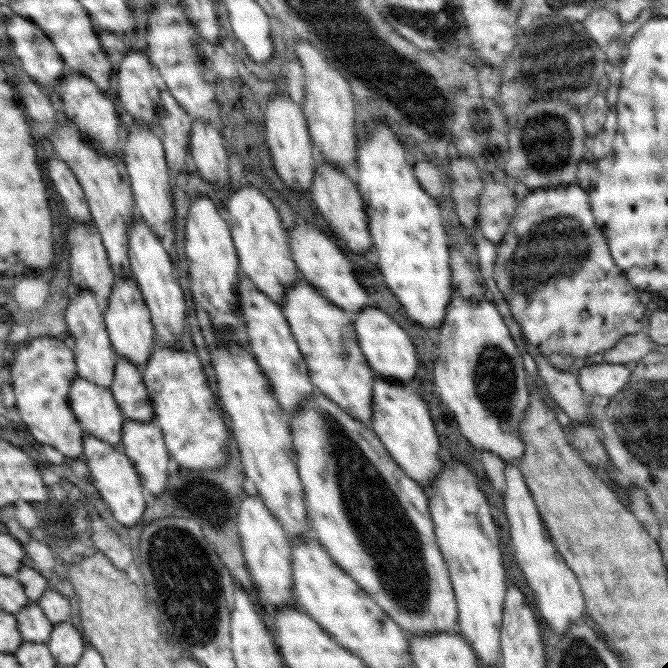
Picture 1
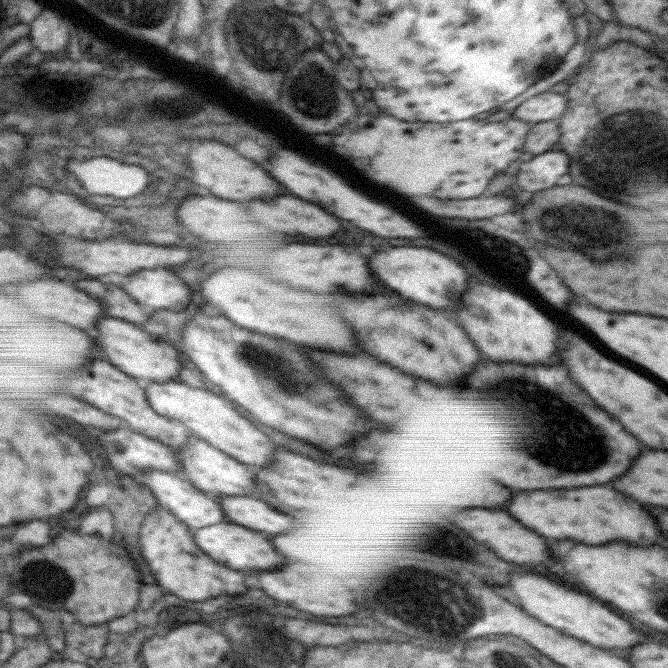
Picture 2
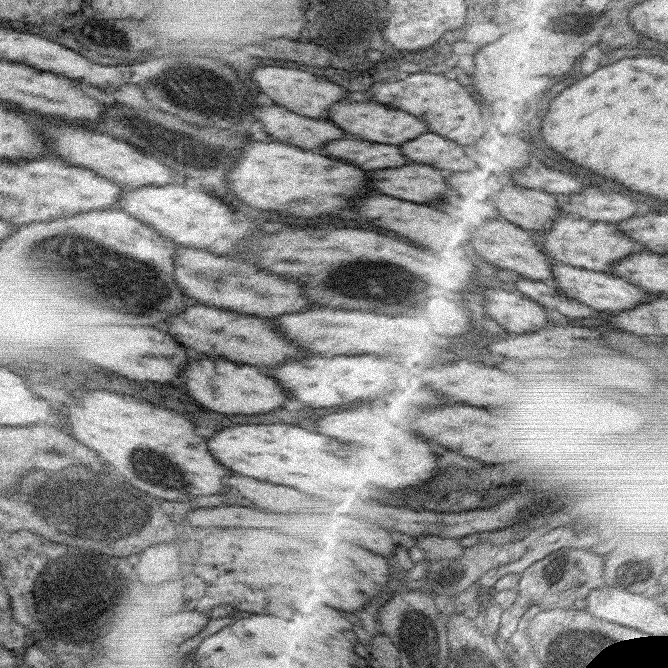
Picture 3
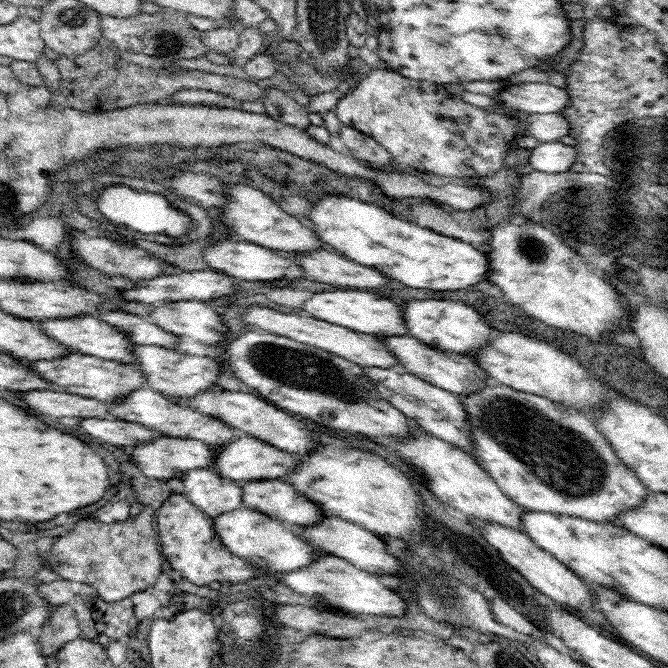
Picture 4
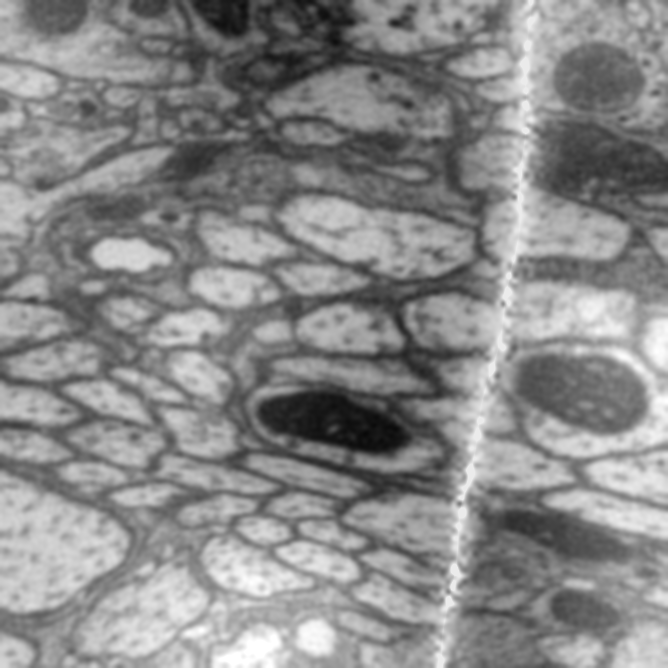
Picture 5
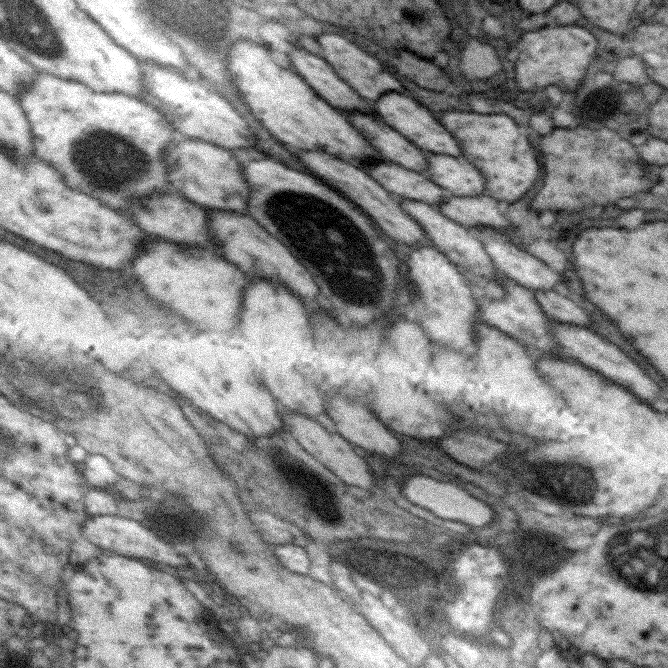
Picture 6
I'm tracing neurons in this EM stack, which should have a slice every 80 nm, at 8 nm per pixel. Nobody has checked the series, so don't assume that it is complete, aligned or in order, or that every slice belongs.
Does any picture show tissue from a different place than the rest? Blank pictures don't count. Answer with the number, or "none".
none

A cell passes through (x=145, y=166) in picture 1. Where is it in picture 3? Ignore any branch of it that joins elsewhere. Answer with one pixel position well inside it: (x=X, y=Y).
(x=501, y=245)

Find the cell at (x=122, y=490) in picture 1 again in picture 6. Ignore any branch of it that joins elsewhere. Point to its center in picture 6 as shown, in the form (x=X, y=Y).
(x=365, y=74)

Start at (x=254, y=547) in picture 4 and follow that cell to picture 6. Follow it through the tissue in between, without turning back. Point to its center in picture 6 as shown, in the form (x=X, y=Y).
(x=402, y=112)

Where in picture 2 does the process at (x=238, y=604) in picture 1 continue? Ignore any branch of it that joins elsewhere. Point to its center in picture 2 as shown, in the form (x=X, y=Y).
(x=575, y=615)

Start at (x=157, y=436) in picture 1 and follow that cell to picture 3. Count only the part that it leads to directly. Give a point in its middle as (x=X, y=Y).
(x=305, y=132)

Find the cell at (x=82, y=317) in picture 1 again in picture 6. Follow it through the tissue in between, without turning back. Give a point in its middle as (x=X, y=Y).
(x=460, y=176)

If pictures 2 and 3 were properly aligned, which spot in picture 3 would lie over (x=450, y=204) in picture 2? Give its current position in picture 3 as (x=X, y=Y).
(x=219, y=517)

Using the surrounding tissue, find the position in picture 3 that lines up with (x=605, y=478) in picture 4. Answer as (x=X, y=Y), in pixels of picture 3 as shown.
(x=21, y=265)

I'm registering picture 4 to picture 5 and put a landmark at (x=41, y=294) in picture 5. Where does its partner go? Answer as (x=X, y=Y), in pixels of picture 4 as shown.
(x=63, y=239)

